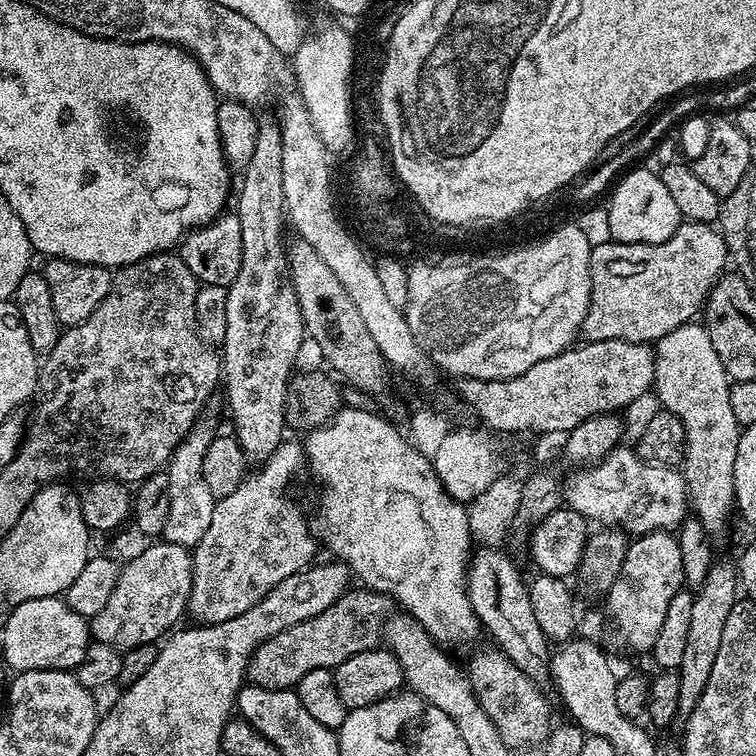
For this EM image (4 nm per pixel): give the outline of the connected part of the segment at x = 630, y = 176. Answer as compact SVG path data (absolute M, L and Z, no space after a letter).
M635 168L625 171L611 185L608 204L606 203L611 239L618 244L666 242L666 238L674 235L682 223L678 206L659 174L648 168Z

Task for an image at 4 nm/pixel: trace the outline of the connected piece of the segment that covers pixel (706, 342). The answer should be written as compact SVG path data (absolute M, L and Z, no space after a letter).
M701 323L678 326L655 341L654 351L654 396L664 403L663 411L673 412L686 430L682 475L688 488L690 512L702 522L709 537L716 538L727 530L732 512L734 516L734 458L742 431L730 407L730 377Z

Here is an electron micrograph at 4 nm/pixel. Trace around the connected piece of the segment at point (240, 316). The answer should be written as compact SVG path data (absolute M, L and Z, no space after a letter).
M275 119L259 121L254 155L242 169L242 176L244 185L240 188L240 198L234 208L242 226L242 270L228 288L226 334L222 345L222 388L228 391L228 408L232 411L232 424L236 427L234 435L242 446L245 461L263 462L272 457L280 444L285 443L284 399L288 382L297 367L296 355L300 352L300 343L306 340L300 303L296 291L286 279L286 256L282 246L280 250L280 234L283 224L286 224L286 209L282 186L282 134Z

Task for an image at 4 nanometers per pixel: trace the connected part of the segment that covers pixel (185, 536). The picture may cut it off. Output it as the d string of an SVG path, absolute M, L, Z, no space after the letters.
M203 422L193 425L192 431L172 452L172 458L166 466L166 509L162 536L169 544L195 547L210 526L215 500L207 489L205 479L202 478L202 459L205 458L212 439L214 432L211 432Z

